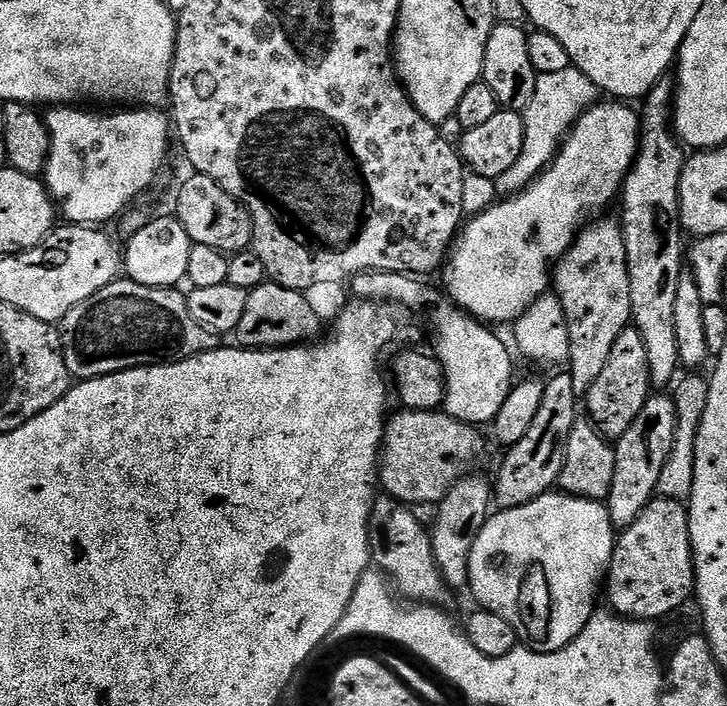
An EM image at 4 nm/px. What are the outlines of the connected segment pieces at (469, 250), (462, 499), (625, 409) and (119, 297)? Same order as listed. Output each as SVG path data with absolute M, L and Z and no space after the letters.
M597 102L587 111L581 113L575 124L569 129L567 136L564 137L563 143L559 147L559 152L556 153L552 163L544 169L544 171L537 176L531 184L526 186L515 196L497 199L495 203L489 205L484 212L473 215L471 219L461 227L456 239L452 241L450 251L446 257L446 267L443 269L443 272L445 271L444 280L448 283L449 293L447 292L447 295L456 307L464 309L468 315L476 317L477 320L489 326L497 326L496 324L511 325L525 312L525 310L528 309L528 307L531 306L533 302L537 300L539 296L545 295L545 293L549 291L550 277L554 271L556 261L559 260L560 257L566 255L569 246L575 242L576 236L580 233L581 228L583 228L585 224L603 217L605 213L607 213L604 211L611 206L612 199L614 199L614 204L617 197L621 195L623 182L628 176L628 171L632 168L632 164L636 160L636 151L640 149L640 130L642 127L642 120L638 115L637 109L636 112L632 109L635 107L629 106L624 102L608 103L612 104Z
M469 474L461 478L450 491L440 499L435 509L436 517L430 520L430 535L434 562L448 584L449 589L462 590L468 588L470 574L470 550L474 550L474 542L478 542L478 534L482 534L482 526L486 526L488 517L494 508L494 484L484 476Z
M634 326L622 330L618 334L618 342L614 342L614 350L610 354L610 362L606 362L602 374L598 374L594 386L590 386L586 403L588 403L587 419L609 442L619 440L626 430L630 430L634 418L646 406L654 385L650 378L650 362L646 362L646 346L642 342L642 334Z
M118 278L110 286L106 286L98 294L94 294L90 298L86 298L86 302L82 302L78 306L74 306L74 310L70 310L70 314L66 314L64 319L59 321L60 341L64 347L64 357L66 358L66 370L77 381L96 380L100 376L109 376L115 372L125 372L131 368L149 368L155 364L177 364L183 360L189 360L192 356L200 356L204 352L211 352L217 347L218 336L215 332L208 332L202 326L198 326L198 322L194 322L194 318L190 315L190 306L188 305L187 295L179 287L175 288L151 288L150 286L142 286L135 284L133 280L127 278Z

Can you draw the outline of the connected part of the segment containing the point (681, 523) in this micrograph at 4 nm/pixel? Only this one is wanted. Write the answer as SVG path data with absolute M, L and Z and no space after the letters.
M653 498L646 510L638 514L638 519L616 537L616 545L608 563L606 596L611 611L629 620L657 622L663 616L676 612L687 600L691 601L696 587L696 567L692 561L692 543L688 525L687 507L679 500Z

